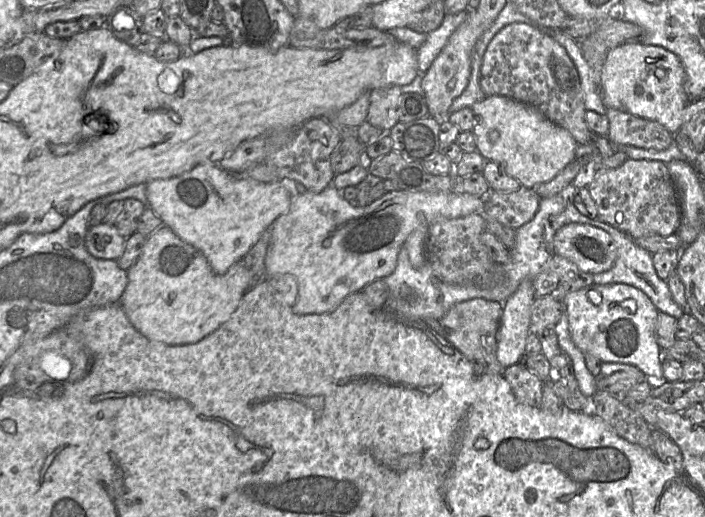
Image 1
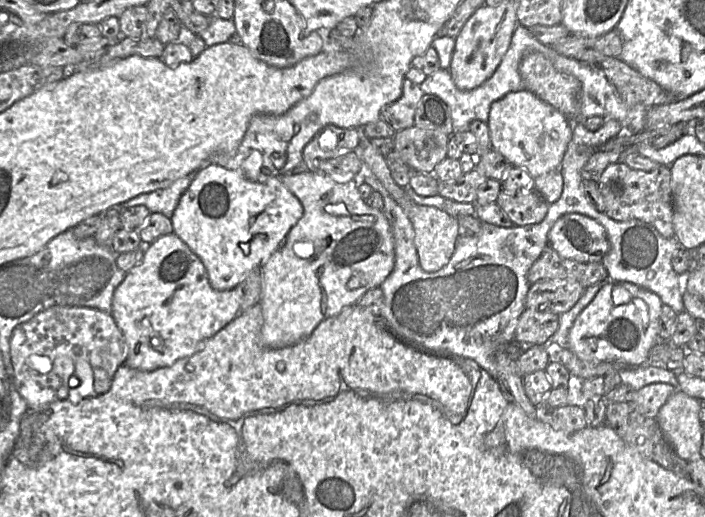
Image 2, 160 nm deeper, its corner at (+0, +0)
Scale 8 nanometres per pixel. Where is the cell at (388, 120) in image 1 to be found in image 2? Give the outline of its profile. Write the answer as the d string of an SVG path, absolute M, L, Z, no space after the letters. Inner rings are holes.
M405 78L400 98L382 110L380 119L385 120L395 131L413 126L416 107L424 94L418 84Z

